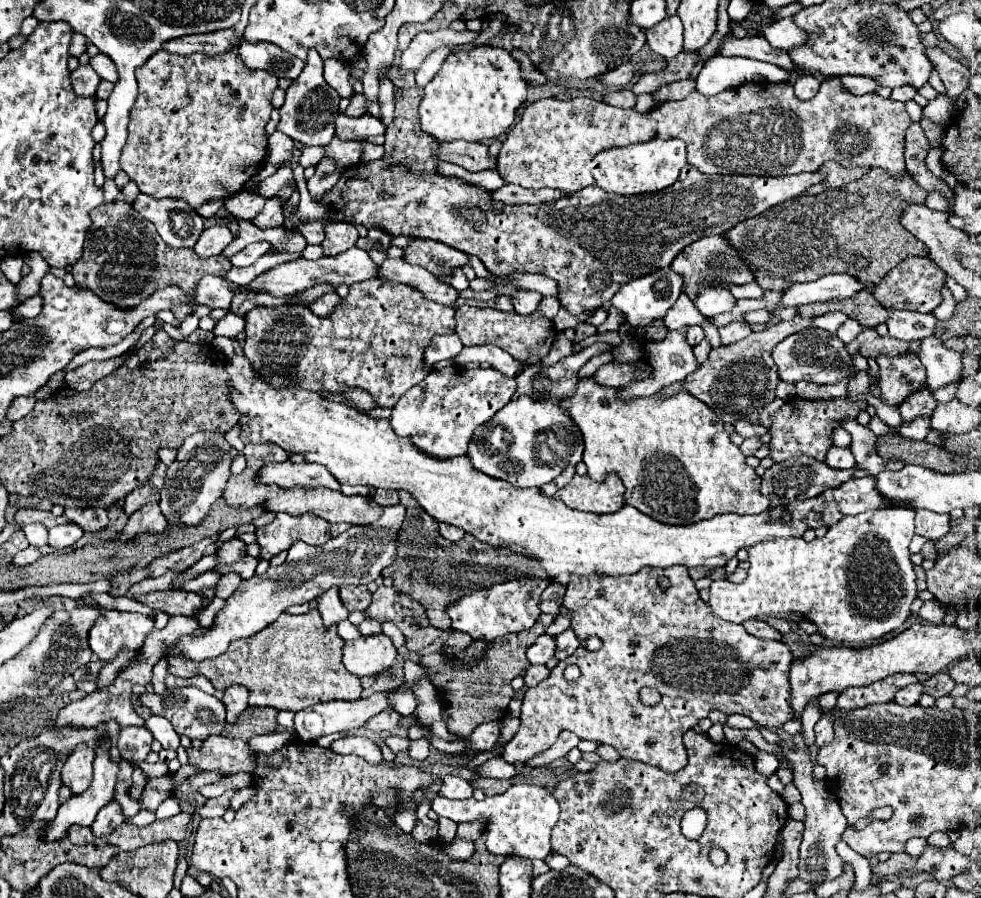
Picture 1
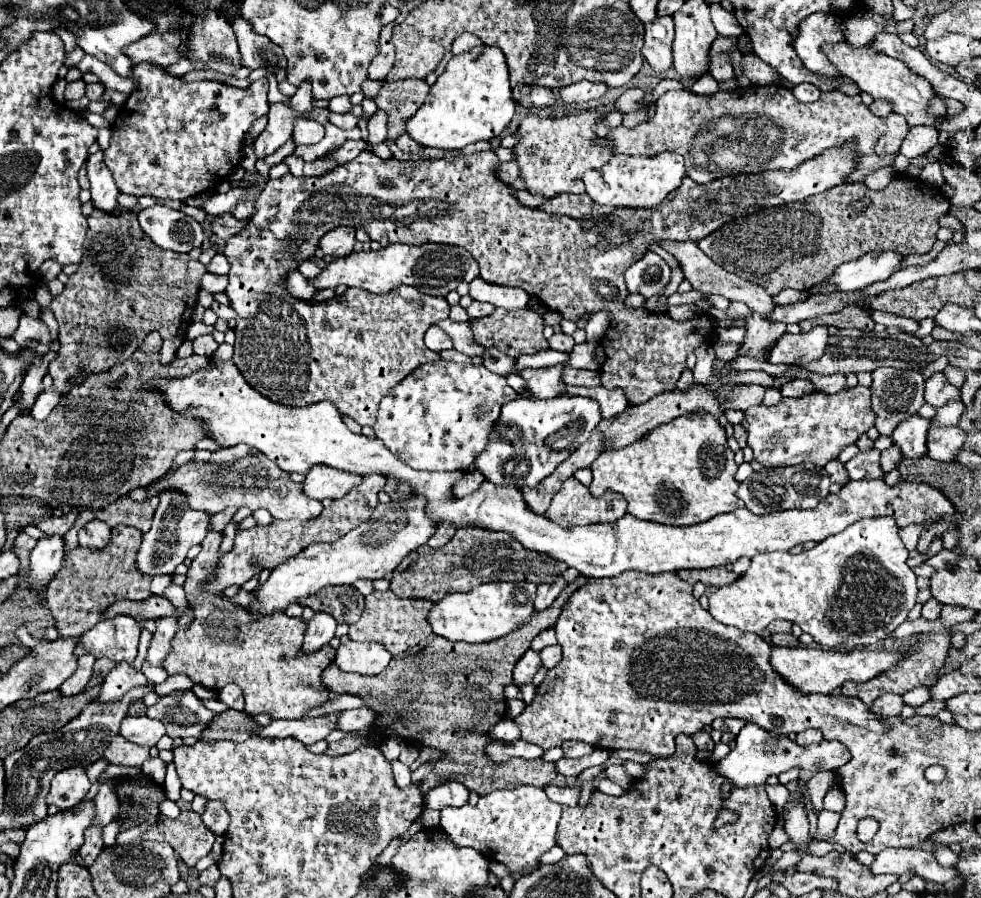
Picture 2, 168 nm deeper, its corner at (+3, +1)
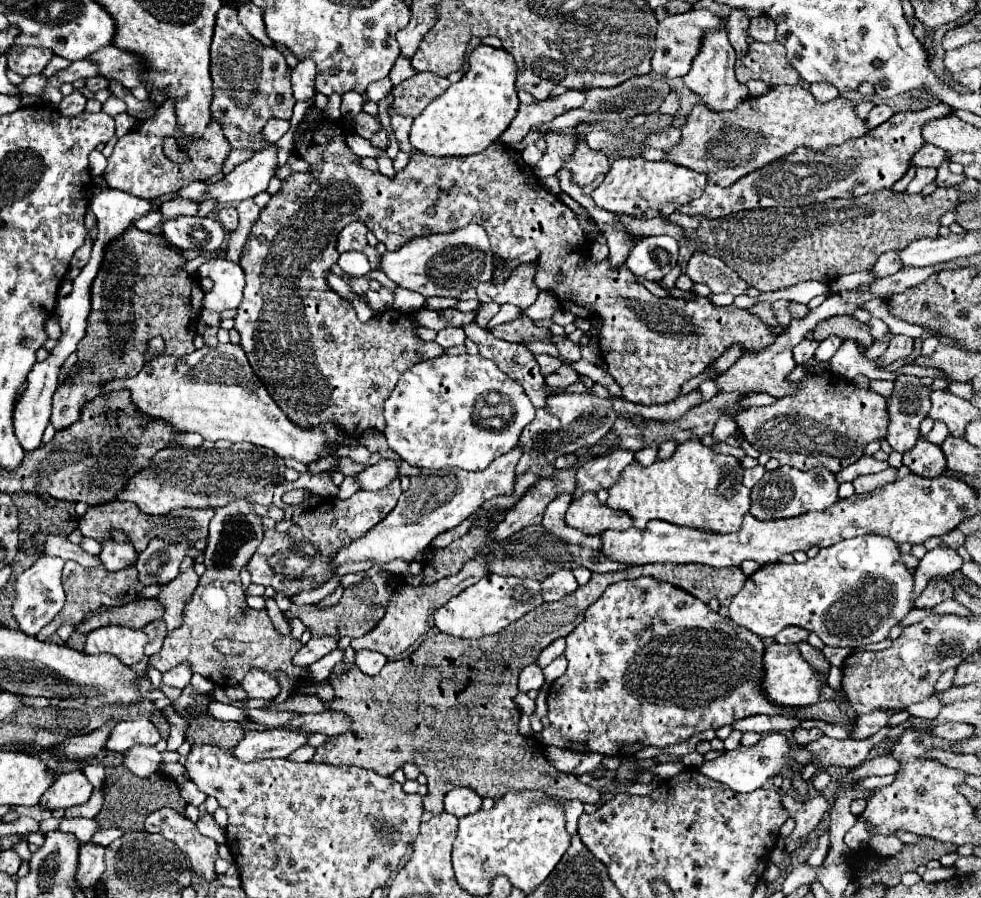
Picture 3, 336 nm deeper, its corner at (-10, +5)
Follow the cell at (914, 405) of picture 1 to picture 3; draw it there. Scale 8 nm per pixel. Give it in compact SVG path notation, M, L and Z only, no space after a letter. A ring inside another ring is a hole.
M925 436L917 440L917 444L903 454L903 464L919 476L939 476L945 470L945 454L937 444L931 444Z

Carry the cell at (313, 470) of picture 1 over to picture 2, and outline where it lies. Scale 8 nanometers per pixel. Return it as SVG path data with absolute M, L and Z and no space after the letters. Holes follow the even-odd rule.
M314 466L304 480L304 492L310 498L316 500L336 500L348 494L354 486L362 484L362 478L358 474L346 474L342 470L334 470L328 466Z

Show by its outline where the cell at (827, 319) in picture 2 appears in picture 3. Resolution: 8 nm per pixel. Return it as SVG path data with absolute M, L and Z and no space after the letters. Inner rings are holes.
M851 316L827 318L827 320L819 322L819 326L815 326L815 330L813 330L815 340L825 340L831 334L835 334L835 336L839 336L843 340L855 340L857 344L861 344L865 348L869 348L873 344L869 324L859 322L857 318L851 318Z

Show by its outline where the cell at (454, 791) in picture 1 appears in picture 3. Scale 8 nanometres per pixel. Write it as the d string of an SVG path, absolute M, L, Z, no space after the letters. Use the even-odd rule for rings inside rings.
M467 786L453 788L445 796L445 812L453 814L457 818L467 816L467 814L473 814L479 808L481 808L481 796L475 794L475 790L471 790Z

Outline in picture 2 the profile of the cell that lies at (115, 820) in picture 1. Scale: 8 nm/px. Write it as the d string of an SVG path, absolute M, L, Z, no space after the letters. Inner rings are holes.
M86 828L84 834L84 844L80 848L80 858L82 858L82 866L90 866L96 856L102 852L104 844L102 844L102 830L100 828Z

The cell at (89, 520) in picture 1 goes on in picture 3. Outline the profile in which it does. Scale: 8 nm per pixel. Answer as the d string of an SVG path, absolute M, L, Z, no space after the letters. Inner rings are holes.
M111 530L111 536L101 542L101 562L107 566L107 570L115 572L121 568L127 568L135 562L137 552L129 540L129 536L123 530Z

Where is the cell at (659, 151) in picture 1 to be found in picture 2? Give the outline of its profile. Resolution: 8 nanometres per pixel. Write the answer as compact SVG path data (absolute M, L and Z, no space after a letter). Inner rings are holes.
M676 152L658 154L658 158L616 154L602 168L586 172L582 182L586 184L586 194L596 204L606 204L614 208L654 208L682 184L684 176L684 158Z

